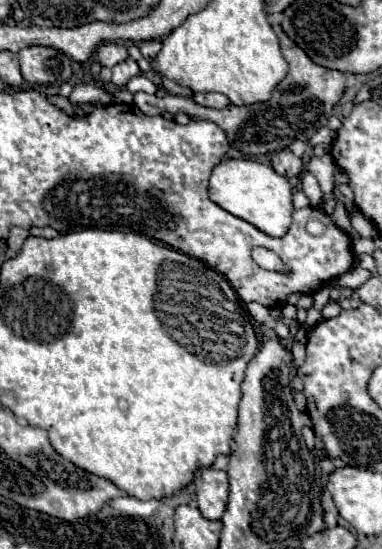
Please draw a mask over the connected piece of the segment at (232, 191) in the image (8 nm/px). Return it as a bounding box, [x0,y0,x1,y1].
[208,159,292,237]

